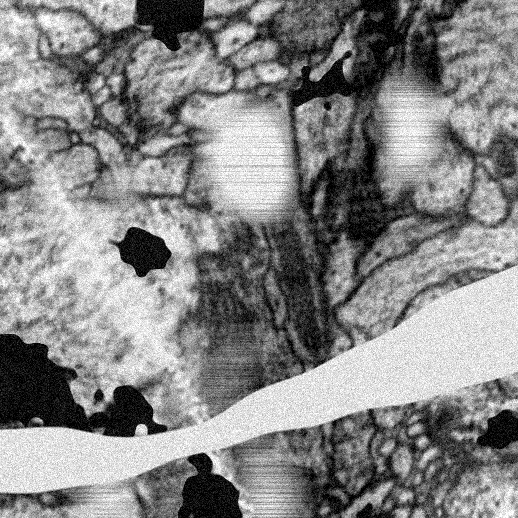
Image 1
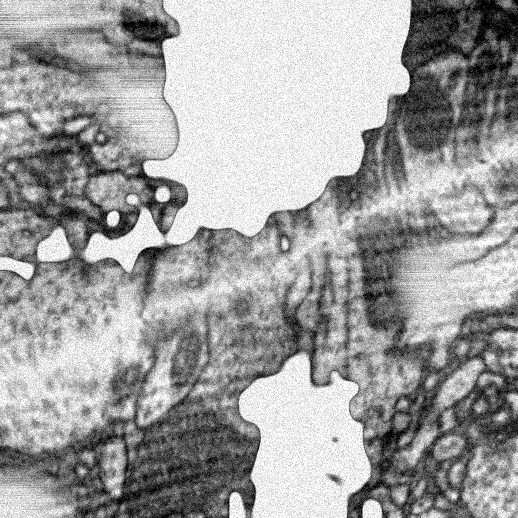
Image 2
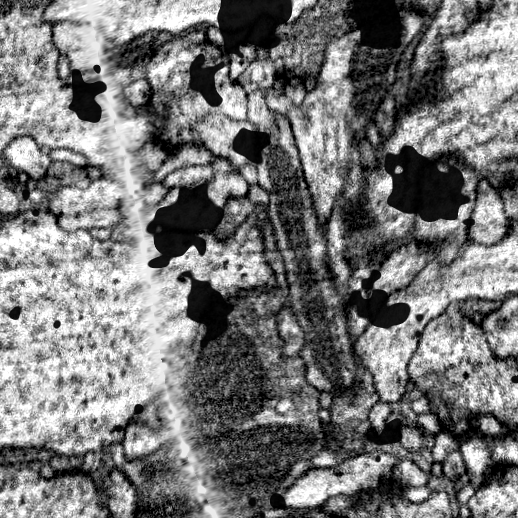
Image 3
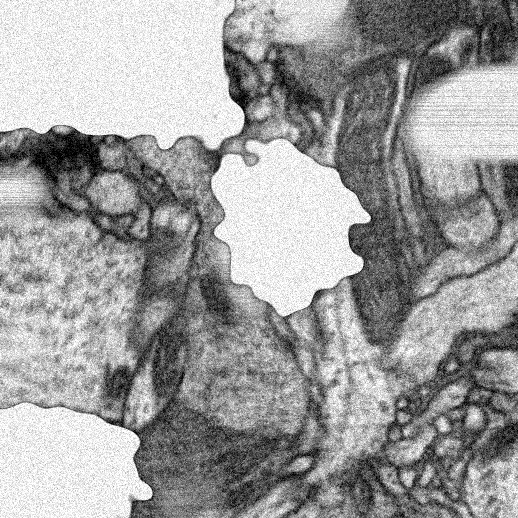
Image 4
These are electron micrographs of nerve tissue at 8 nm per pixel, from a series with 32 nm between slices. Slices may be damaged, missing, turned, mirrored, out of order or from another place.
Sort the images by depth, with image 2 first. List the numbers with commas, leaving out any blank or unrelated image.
2, 4, 1, 3

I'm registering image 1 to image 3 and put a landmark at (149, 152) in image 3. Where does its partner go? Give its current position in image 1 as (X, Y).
(126, 129)

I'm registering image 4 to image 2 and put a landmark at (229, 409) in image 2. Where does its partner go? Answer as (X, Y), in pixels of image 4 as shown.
(220, 408)

